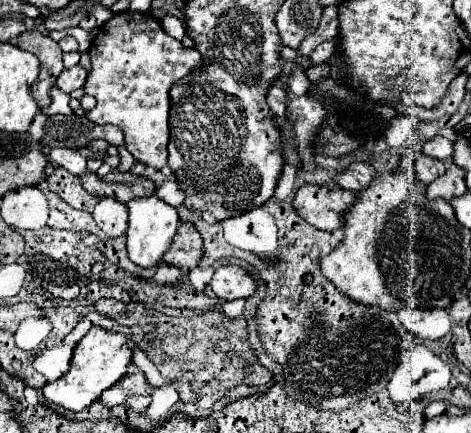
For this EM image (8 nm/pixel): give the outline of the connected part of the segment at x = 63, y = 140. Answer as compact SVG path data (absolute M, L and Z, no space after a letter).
M64 116L64 118L48 118L46 126L44 126L44 136L42 136L42 144L44 148L72 148L72 150L80 150L86 144L94 142L94 140L106 140L108 144L120 148L124 144L124 134L120 128L116 126L100 126L94 124L90 118L86 116Z

